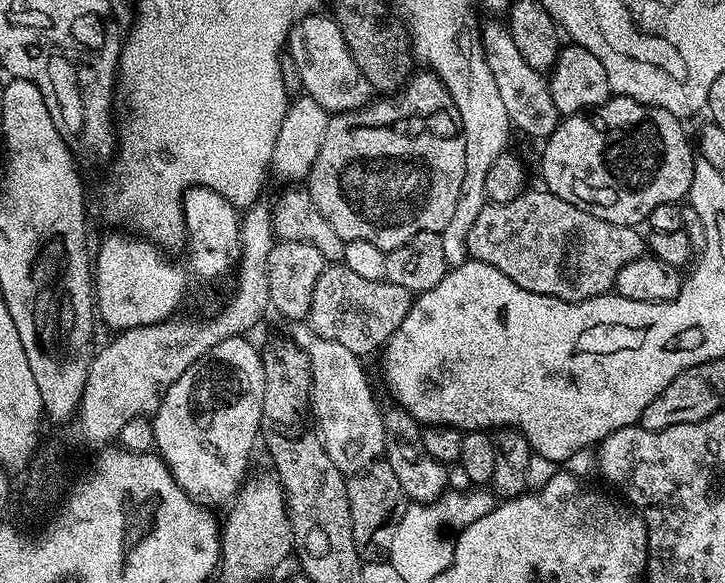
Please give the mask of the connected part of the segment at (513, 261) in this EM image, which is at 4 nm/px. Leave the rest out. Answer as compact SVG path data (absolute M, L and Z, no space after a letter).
M525 190L510 202L485 203L478 218L474 218L474 226L470 226L470 234L466 238L469 257L502 270L510 282L534 294L579 302L591 296L611 293L618 278L618 270L622 270L626 262L634 262L639 256L645 255L645 237L640 237L635 227L602 222L602 218L594 218L594 214L578 210L578 206L558 198L553 192L539 191Z

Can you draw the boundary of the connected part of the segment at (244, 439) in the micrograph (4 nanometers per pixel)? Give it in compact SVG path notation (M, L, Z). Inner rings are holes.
M244 336L218 342L214 350L202 354L202 358L198 358L198 362L194 362L194 366L190 366L190 370L178 378L178 382L168 387L151 417L155 451L164 459L164 465L176 479L177 486L198 504L227 505L249 475L248 455L261 435L262 398L266 386L260 353L261 349L255 348Z

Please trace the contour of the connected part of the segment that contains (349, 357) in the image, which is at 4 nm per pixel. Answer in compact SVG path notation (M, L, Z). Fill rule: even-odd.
M291 321L290 338L308 356L312 366L312 394L309 400L310 412L315 424L316 431L320 435L323 446L334 466L338 467L340 473L345 476L353 476L364 472L370 463L377 461L384 453L385 426L383 409L379 408L366 372L362 366L361 357L350 352L346 347L320 338L315 334L305 321Z

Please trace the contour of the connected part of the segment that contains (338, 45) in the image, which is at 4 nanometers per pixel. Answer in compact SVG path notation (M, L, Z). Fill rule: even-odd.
M324 15L304 16L288 32L286 52L287 55L292 55L292 64L300 75L301 86L304 87L301 89L329 114L365 107L373 99L374 89L366 74L358 70L358 62L354 62L346 46L346 38L342 38L342 30L336 25L335 19L331 15Z

